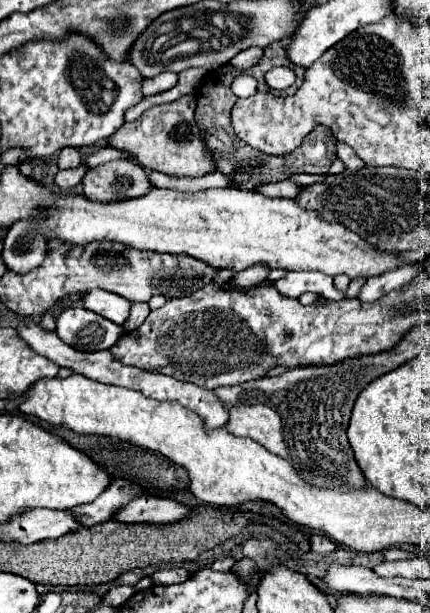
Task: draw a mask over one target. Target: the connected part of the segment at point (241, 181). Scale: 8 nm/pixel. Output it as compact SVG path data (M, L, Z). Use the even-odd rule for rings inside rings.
M228 64L214 72L208 72L206 80L196 96L196 112L194 112L196 124L200 128L200 136L206 144L206 150L212 154L216 172L222 172L224 176L228 176L232 188L242 188L242 190L254 190L262 184L280 182L280 180L290 178L292 174L328 174L332 162L336 160L336 140L326 126L316 126L304 138L300 148L296 148L294 152L290 152L286 156L262 154L256 148L250 148L246 142L242 142L234 134L232 122L230 122L230 110L236 102L236 96L230 90L230 84L236 74L238 74L238 70Z

